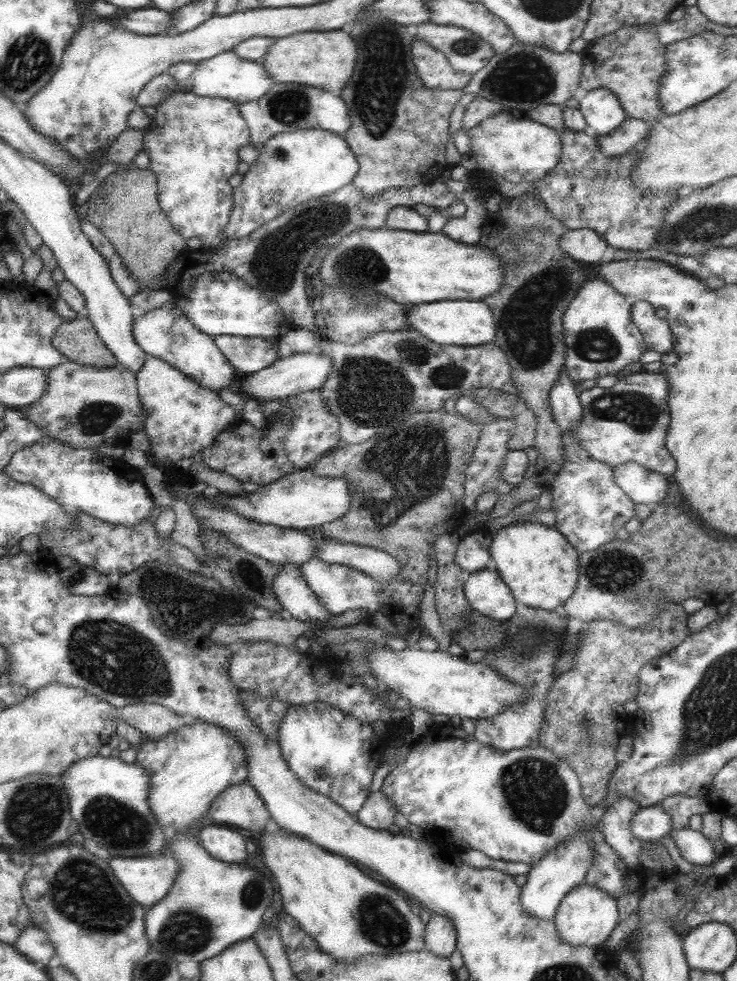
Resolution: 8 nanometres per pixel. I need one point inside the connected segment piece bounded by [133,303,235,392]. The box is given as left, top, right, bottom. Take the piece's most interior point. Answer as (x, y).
(165, 333)

